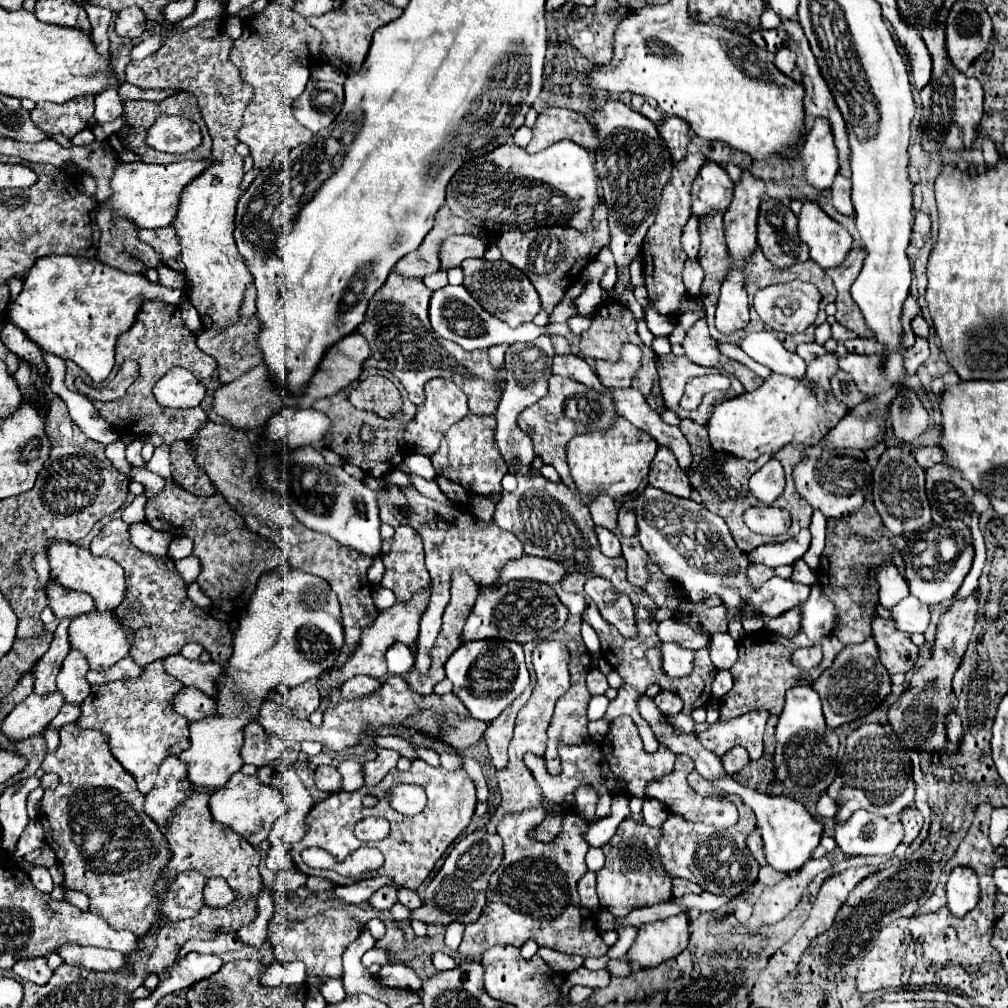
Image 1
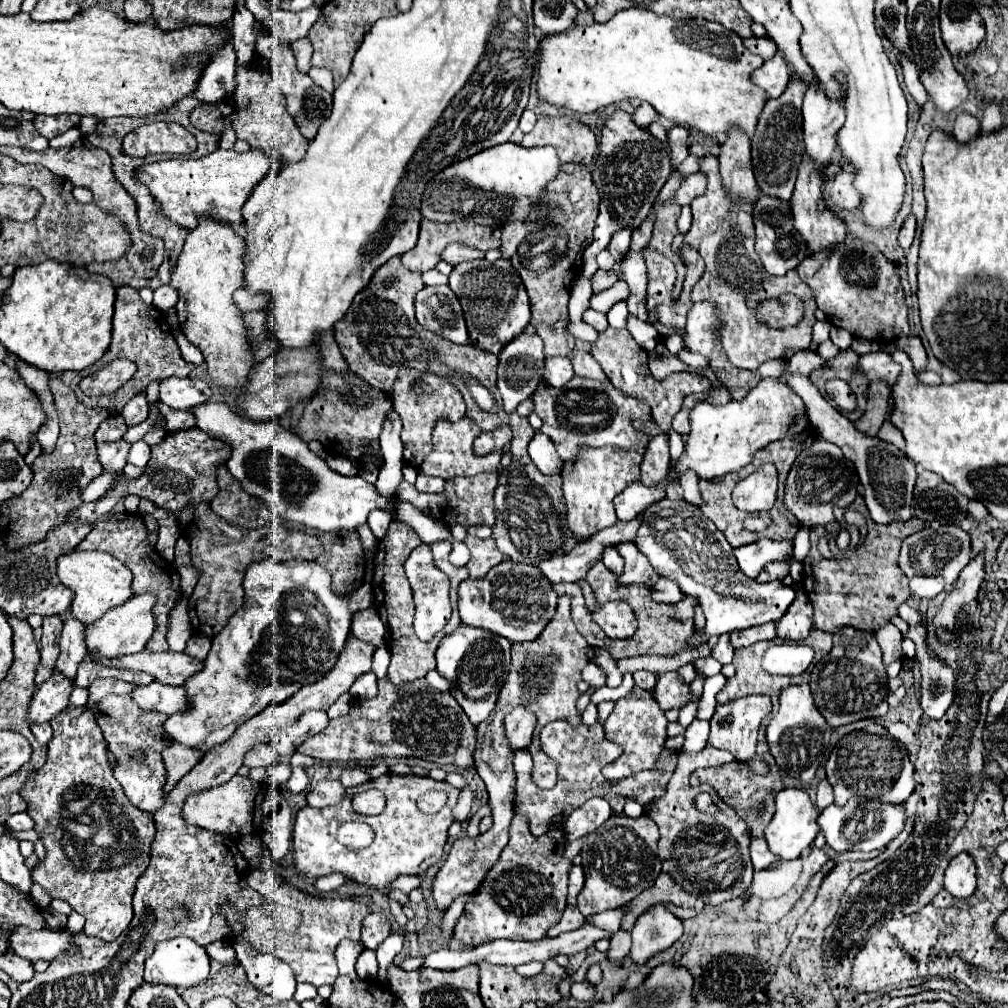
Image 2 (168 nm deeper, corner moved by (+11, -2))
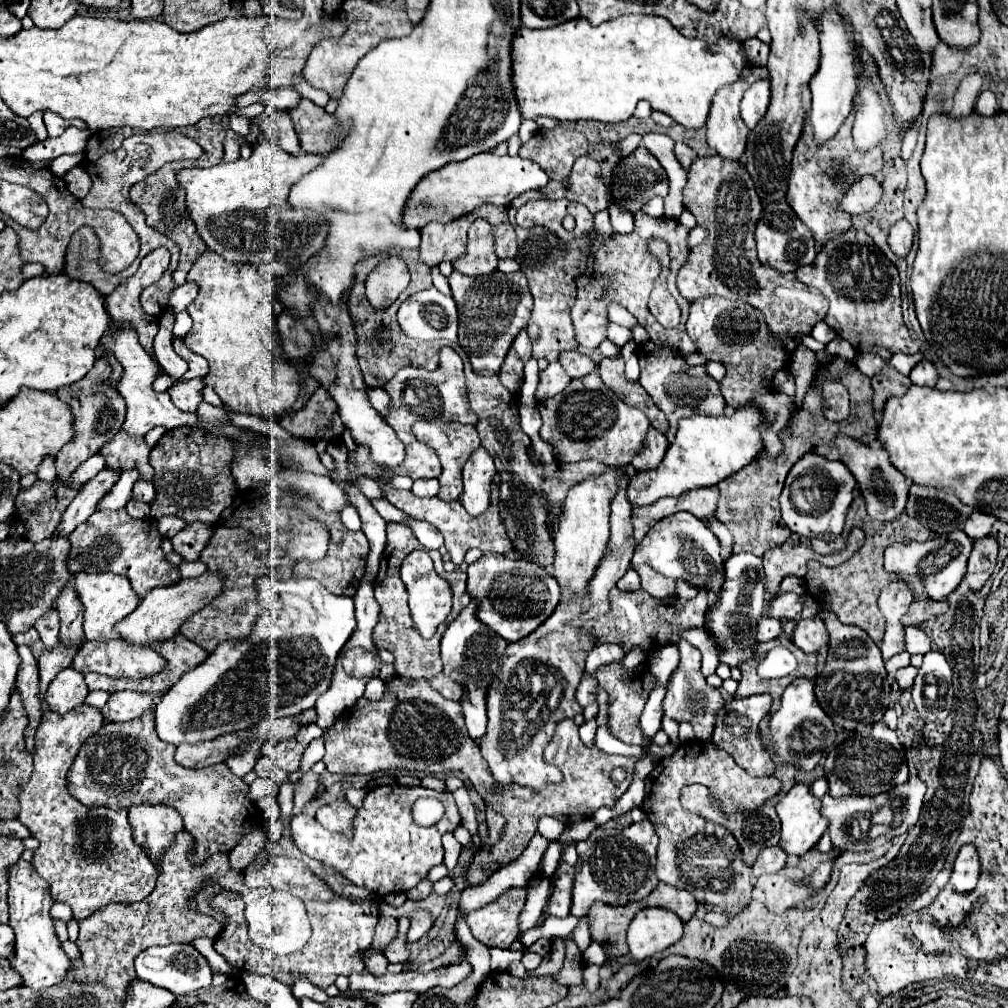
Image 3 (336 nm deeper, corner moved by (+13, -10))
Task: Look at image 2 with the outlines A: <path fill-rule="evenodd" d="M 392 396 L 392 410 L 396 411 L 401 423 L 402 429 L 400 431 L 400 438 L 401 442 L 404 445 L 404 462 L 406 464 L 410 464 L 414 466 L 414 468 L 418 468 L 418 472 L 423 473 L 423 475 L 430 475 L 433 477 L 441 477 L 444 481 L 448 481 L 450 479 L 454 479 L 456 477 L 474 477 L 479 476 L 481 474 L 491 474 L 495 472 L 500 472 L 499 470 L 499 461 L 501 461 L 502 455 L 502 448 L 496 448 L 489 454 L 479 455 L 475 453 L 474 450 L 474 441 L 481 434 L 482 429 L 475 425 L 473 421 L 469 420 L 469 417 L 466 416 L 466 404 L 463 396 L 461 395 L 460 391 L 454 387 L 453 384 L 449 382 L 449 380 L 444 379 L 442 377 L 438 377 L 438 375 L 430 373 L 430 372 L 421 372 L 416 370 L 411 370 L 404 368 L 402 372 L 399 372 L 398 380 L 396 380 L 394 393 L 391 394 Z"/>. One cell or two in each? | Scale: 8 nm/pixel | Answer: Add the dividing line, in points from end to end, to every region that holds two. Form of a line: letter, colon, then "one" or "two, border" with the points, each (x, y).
A: two, border (466, 416), (453, 420), (440, 419), (434, 425), (431, 431), (431, 449), (418, 468)

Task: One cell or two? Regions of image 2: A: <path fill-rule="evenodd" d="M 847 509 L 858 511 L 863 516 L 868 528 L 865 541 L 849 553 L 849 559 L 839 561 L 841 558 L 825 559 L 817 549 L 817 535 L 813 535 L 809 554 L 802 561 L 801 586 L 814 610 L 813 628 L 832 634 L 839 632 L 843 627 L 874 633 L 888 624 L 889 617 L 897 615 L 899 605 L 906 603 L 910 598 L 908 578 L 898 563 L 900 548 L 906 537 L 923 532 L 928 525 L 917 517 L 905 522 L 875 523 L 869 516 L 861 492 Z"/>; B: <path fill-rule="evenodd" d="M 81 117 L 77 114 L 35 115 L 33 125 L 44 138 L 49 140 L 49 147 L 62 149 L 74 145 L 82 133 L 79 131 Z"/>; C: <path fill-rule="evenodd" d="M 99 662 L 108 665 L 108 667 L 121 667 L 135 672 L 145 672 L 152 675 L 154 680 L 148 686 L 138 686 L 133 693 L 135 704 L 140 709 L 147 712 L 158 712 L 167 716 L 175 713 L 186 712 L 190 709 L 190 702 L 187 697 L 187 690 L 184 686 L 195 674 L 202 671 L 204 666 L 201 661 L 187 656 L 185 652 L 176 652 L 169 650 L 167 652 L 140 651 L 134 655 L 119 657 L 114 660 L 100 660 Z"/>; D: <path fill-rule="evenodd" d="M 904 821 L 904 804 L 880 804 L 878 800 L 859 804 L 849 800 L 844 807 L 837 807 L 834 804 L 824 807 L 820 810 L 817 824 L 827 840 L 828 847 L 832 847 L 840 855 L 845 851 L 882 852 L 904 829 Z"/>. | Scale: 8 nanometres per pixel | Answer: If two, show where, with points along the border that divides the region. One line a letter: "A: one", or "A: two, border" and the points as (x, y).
A: one
B: two, border (77, 128), (70, 128), (49, 140)
C: two, border (154, 680), (163, 684), (183, 686)
D: one

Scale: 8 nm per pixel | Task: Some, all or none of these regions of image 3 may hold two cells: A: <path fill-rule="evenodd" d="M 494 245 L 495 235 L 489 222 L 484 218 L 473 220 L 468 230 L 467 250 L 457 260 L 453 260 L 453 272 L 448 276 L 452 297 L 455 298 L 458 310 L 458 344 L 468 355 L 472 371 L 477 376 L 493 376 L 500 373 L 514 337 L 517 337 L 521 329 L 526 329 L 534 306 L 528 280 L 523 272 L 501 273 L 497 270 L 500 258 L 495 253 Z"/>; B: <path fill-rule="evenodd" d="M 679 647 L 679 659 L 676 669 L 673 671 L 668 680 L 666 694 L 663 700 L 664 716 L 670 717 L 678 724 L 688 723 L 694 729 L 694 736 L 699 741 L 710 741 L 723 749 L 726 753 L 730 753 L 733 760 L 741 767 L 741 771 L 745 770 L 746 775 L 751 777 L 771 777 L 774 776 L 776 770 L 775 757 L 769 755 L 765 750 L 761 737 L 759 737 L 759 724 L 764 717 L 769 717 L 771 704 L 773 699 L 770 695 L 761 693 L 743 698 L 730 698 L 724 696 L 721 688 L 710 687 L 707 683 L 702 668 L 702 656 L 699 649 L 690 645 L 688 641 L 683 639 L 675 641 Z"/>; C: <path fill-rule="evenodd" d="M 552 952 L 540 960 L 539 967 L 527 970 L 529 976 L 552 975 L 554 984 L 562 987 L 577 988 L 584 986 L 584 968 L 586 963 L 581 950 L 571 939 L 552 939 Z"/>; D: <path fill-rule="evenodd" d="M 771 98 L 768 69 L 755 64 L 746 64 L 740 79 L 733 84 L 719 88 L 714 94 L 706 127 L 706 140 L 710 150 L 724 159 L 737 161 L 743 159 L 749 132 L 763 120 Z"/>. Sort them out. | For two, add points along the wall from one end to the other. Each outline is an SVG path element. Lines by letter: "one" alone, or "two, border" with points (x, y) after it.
A: two, border (453, 268), (471, 276), (489, 274), (497, 270)
B: two, border (727, 699), (716, 713), (712, 739)
C: two, border (562, 938), (563, 960), (561, 967), (552, 976)
D: two, border (767, 80), (756, 80), (744, 92), (739, 103), (740, 119), (750, 129)

